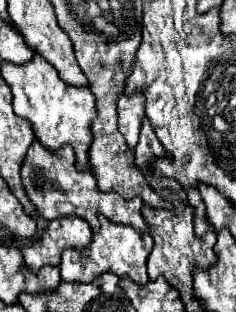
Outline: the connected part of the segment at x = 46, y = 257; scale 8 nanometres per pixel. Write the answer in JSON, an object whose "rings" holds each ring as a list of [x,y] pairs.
{"rings":[[[55,218],[49,222],[41,240],[23,246],[23,258],[31,272],[43,266],[59,266],[61,254],[67,248],[83,252],[93,240],[93,232],[83,218]]]}

